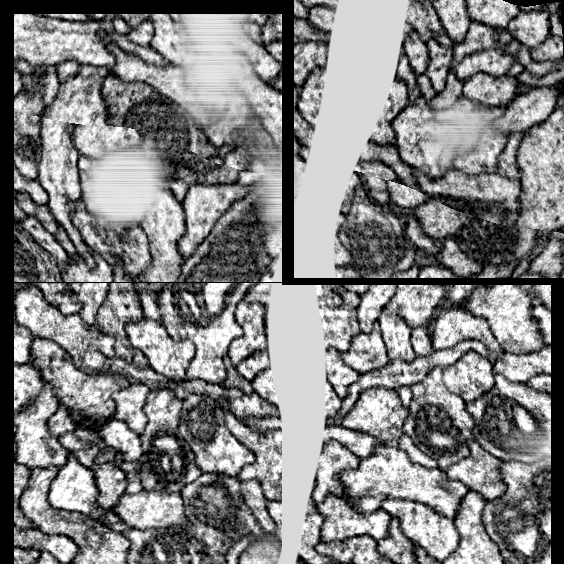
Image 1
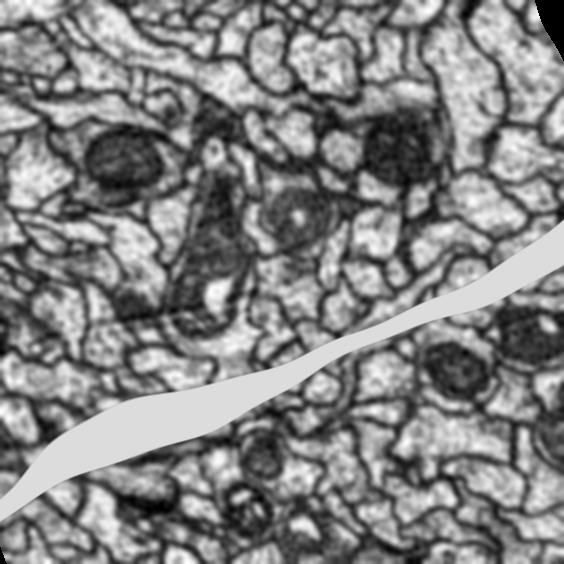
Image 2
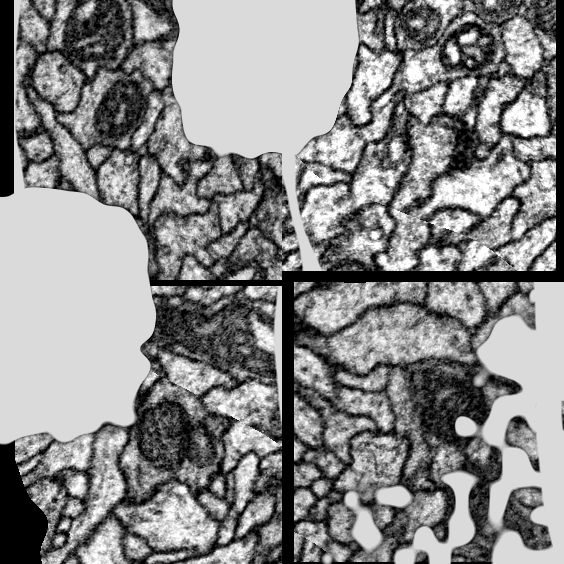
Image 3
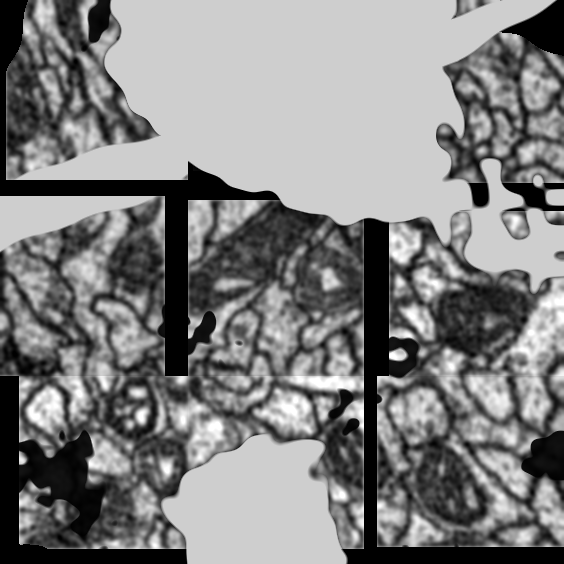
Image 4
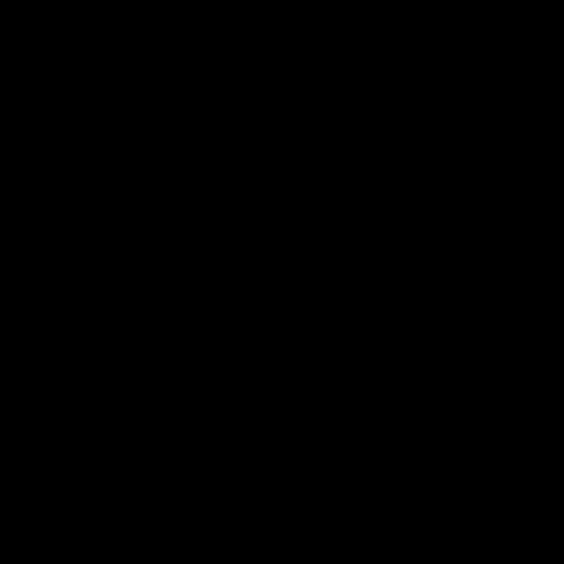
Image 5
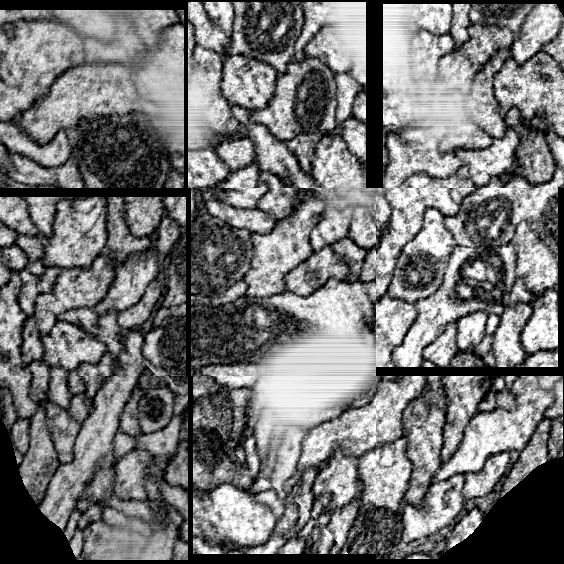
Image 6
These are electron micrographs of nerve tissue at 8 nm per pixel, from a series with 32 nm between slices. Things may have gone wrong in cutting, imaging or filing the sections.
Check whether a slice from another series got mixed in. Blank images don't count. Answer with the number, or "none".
none

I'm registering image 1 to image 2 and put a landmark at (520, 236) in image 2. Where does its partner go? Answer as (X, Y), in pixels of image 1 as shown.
(531, 359)

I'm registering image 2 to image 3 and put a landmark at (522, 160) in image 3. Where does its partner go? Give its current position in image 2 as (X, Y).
(137, 559)

